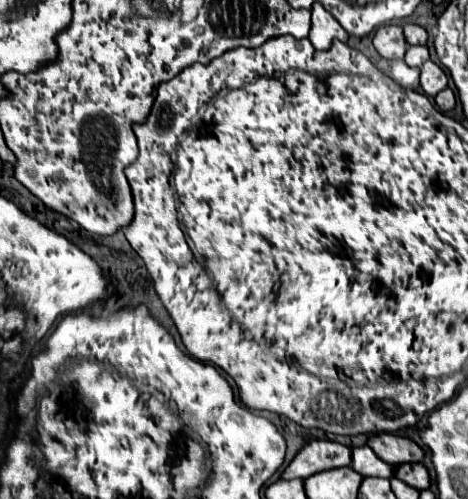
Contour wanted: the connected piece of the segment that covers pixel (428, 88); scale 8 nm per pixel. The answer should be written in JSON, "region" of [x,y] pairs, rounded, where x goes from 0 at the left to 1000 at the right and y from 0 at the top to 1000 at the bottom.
{"region":[[[910,122],[902,134],[897,134],[902,150],[897,150],[897,170],[906,178],[906,186],[915,194],[932,194],[944,178],[957,174],[957,154],[953,146],[923,122]]]}

